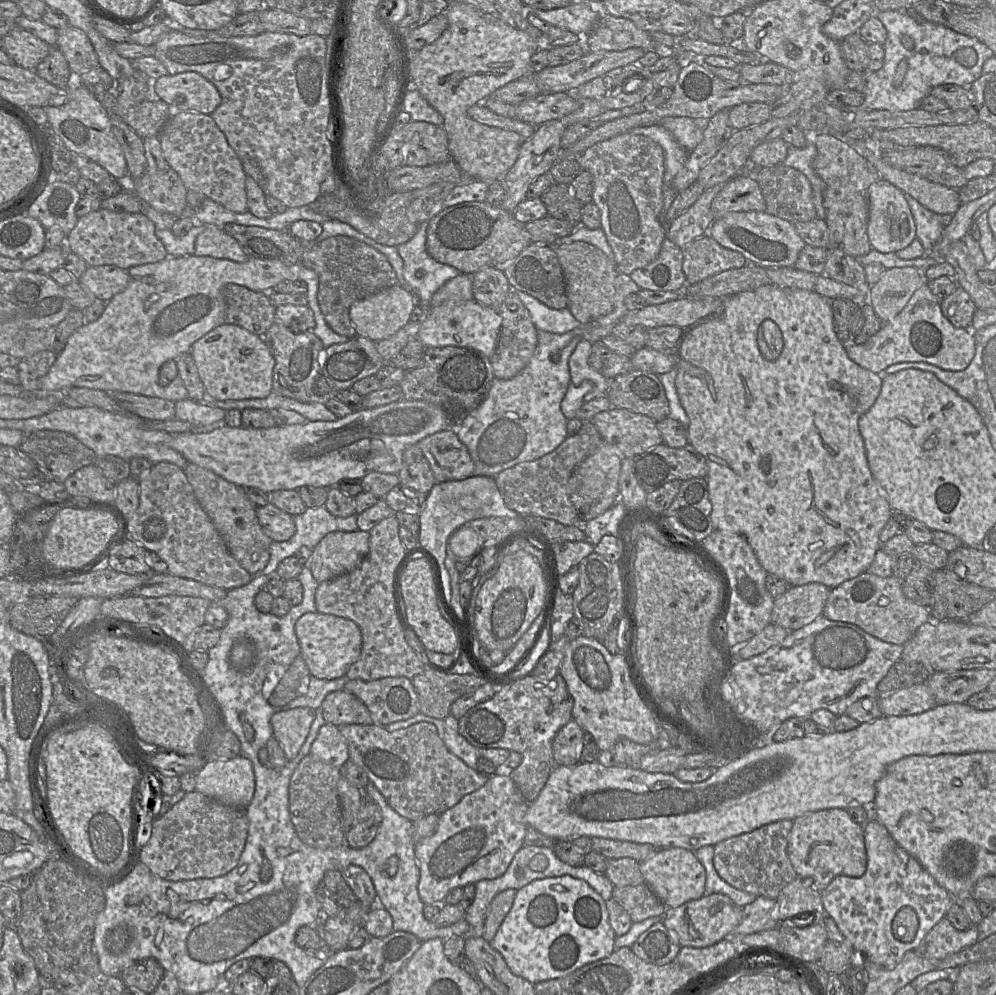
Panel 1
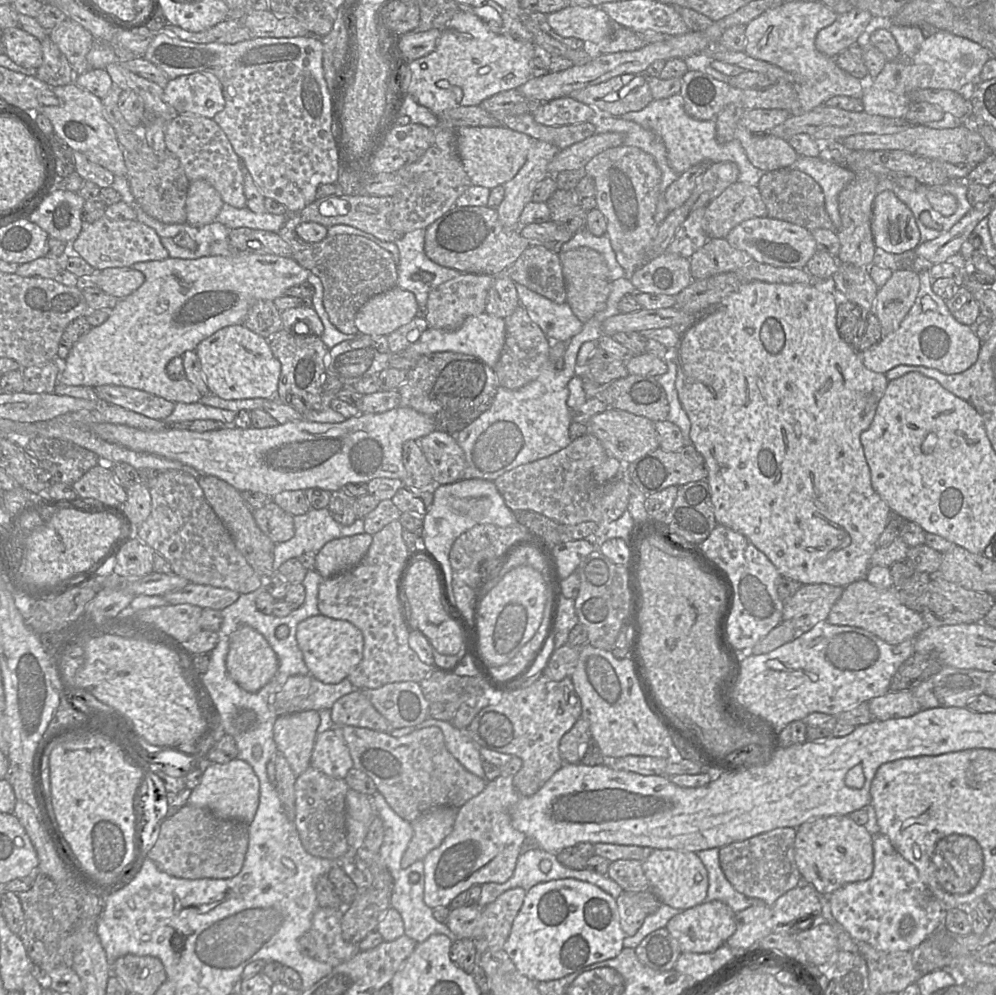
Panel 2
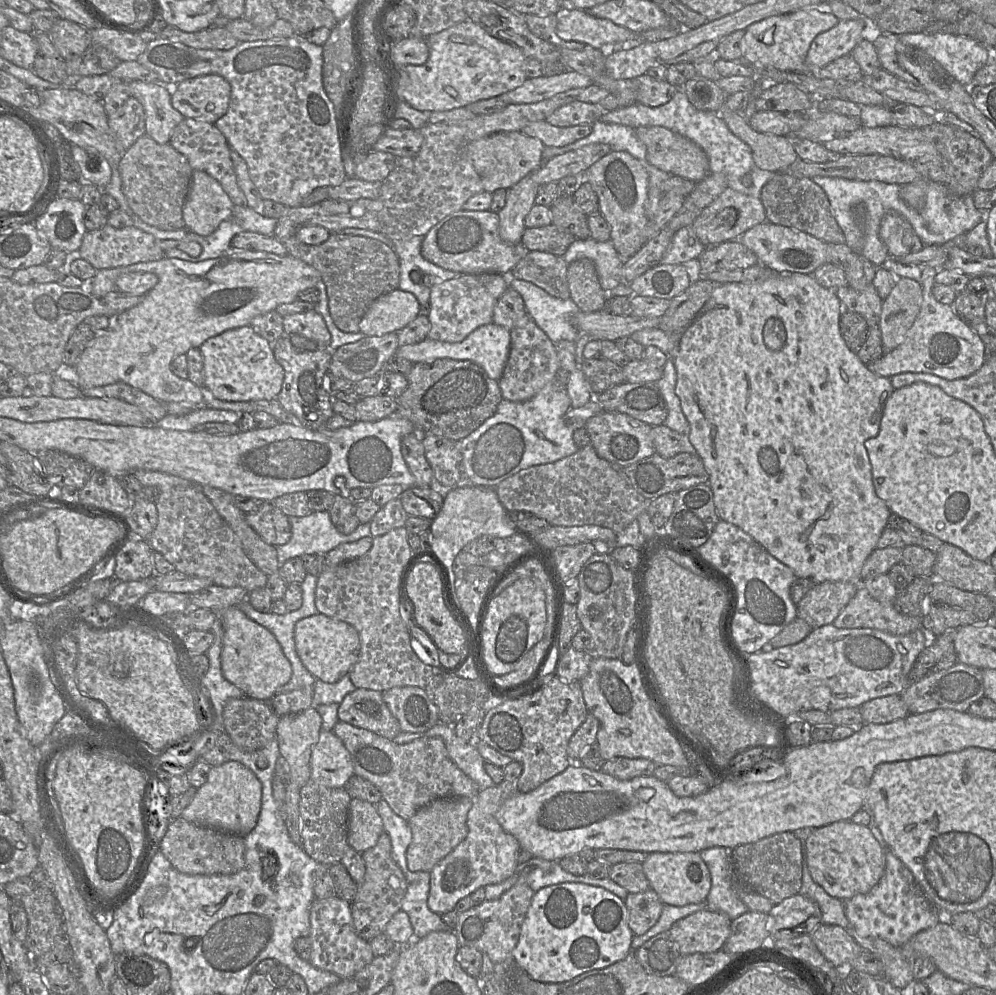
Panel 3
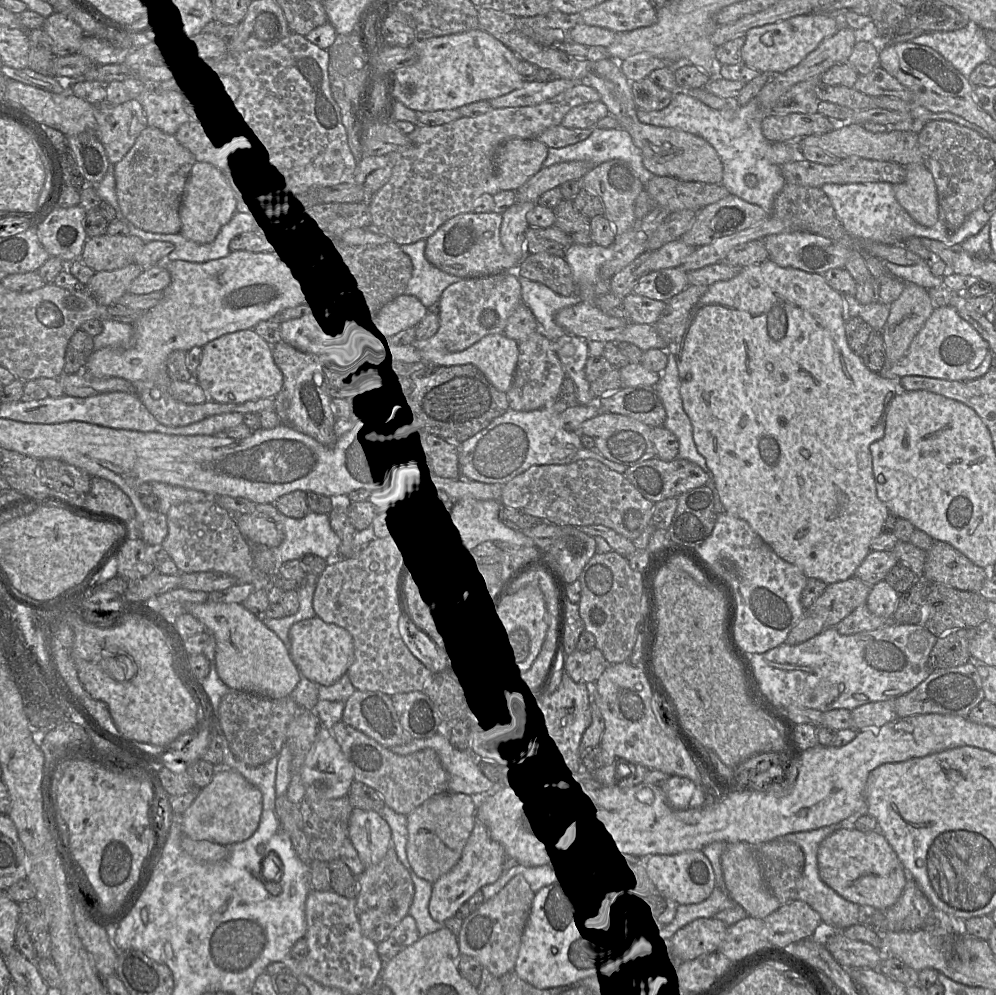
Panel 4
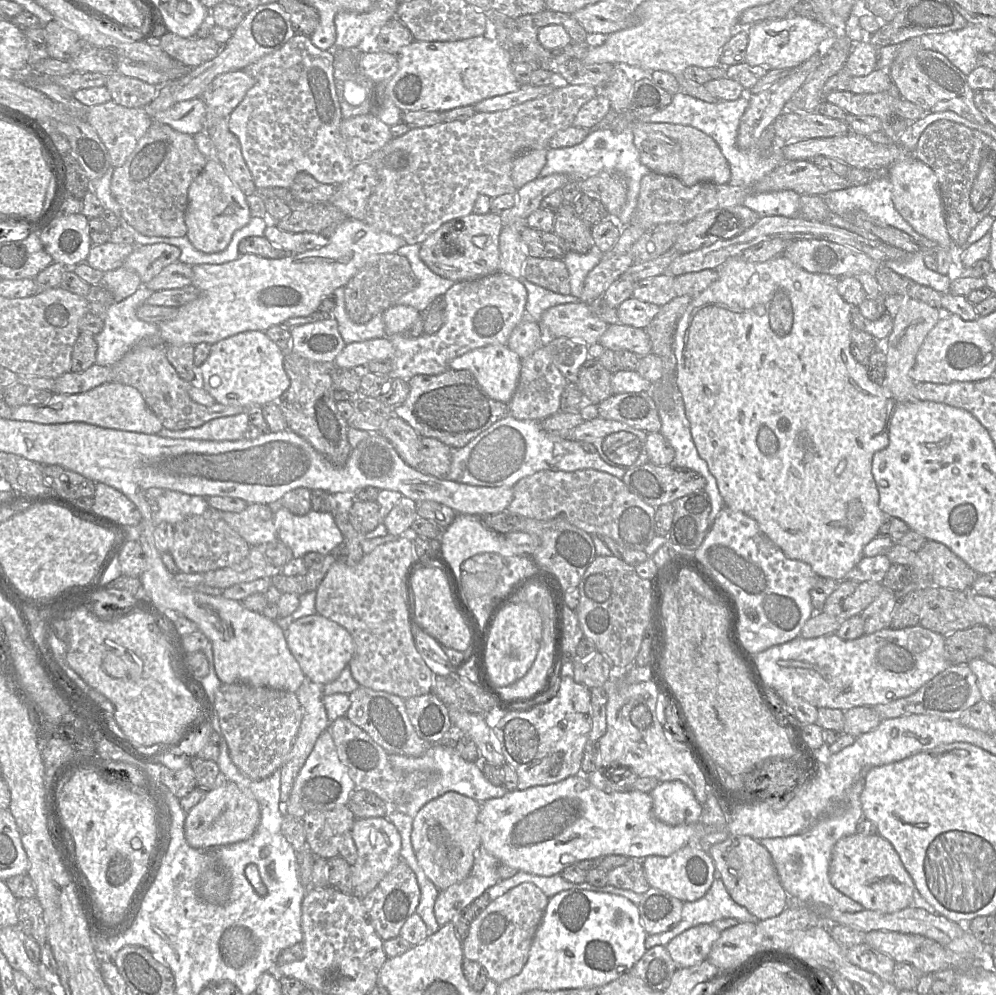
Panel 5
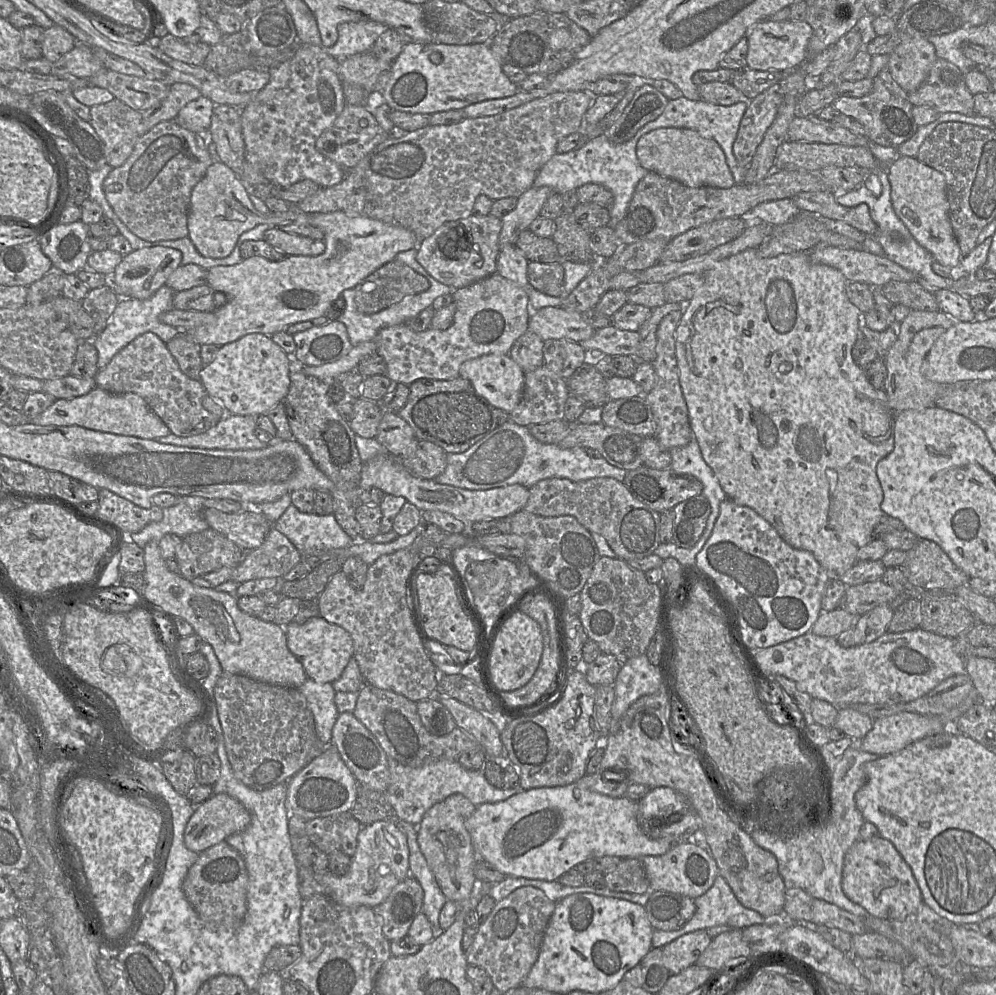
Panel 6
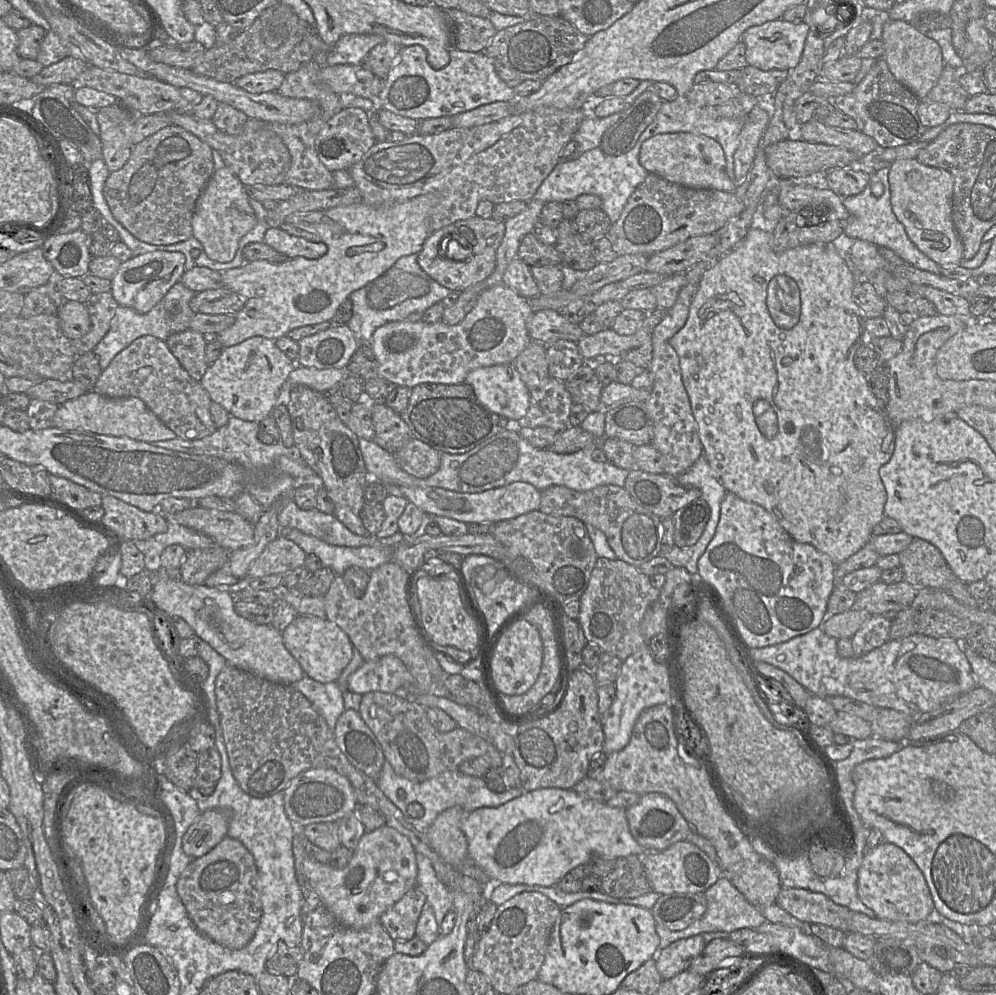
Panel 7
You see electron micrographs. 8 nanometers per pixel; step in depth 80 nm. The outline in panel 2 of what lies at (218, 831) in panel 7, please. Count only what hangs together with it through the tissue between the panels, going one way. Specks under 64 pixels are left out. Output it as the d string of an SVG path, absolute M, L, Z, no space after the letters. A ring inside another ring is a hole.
M236 758L228 763L205 764L201 782L192 790L187 805L205 808L219 819L250 824L259 805L259 795L259 779L253 768L246 761Z

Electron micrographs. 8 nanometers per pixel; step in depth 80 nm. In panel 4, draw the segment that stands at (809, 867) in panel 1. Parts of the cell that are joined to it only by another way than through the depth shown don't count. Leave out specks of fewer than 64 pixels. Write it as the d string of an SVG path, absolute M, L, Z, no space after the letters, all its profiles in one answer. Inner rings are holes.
M842 828L826 837L817 851L817 865L821 880L844 899L858 904L862 909L886 910L901 896L910 878L884 835L878 831L859 831L856 828Z

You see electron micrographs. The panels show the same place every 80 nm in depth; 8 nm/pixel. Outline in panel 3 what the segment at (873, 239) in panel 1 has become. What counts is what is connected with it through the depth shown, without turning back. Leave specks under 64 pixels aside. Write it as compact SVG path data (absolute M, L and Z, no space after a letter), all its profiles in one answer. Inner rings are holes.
M890 212L883 218L880 238L887 247L889 258L899 259L924 247L911 224L896 212Z

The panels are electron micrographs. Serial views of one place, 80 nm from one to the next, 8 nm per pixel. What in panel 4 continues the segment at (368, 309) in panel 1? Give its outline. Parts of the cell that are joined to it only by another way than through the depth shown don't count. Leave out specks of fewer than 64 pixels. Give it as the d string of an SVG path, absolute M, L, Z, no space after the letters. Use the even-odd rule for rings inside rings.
M399 295L381 305L368 321L368 327L378 338L386 338L408 327L415 327L427 313L418 299Z

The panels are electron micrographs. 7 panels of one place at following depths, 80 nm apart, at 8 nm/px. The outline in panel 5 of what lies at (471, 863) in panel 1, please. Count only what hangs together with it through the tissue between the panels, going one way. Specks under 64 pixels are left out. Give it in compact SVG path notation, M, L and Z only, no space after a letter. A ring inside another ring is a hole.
M482 847L474 852L474 863L470 874L463 881L449 886L447 889L439 892L434 904L435 919L440 927L448 923L453 923L459 919L459 913L486 890L500 880L497 868L500 862Z

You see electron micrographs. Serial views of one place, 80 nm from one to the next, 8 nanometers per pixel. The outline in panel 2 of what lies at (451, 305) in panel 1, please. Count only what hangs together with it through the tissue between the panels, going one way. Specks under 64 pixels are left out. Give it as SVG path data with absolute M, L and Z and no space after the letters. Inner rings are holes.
M484 312L477 316L468 317L461 327L454 331L429 327L421 333L414 343L410 343L408 348L417 352L420 356L447 351L472 355L483 360L491 368L494 368L500 358L505 343L505 336L504 319Z

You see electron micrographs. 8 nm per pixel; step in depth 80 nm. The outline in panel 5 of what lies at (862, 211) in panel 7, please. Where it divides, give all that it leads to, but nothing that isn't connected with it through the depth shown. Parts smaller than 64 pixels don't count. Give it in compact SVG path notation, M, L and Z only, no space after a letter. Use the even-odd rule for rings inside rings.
M878 176L865 185L851 186L841 190L830 191L823 195L823 198L831 212L839 217L844 218L844 215L848 212L854 209L861 209L869 218L875 220L875 223L891 226L905 232L911 236L922 249L934 249L936 246L935 242L916 232L895 209L892 200L892 184L888 176ZM922 250L908 253L908 256L903 261L887 261L882 263L892 271L918 284L931 287L940 293L949 292L951 280L947 275L939 274L926 267Z

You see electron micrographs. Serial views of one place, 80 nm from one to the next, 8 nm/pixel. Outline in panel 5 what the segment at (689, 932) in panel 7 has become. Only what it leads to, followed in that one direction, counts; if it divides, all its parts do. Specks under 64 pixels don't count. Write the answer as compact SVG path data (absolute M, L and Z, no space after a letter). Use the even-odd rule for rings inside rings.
M715 877L703 897L696 901L683 902L681 919L674 928L659 934L647 934L645 948L647 950L656 945L666 946L672 938L688 928L724 918L735 918L739 922L759 921L745 907L736 903L721 878Z

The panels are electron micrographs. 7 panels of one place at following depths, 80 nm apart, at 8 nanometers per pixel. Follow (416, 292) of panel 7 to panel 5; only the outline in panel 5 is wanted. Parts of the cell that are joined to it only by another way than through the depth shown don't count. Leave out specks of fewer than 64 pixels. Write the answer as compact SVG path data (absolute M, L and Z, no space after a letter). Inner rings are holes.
M397 252L382 254L368 262L344 286L345 309L356 324L365 324L377 314L383 313L406 293L415 289L418 279L408 259Z

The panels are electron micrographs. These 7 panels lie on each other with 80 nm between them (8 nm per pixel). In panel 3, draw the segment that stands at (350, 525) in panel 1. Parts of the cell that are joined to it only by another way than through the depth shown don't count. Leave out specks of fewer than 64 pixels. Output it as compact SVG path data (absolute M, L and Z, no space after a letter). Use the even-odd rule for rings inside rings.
M311 511L303 517L291 516L289 522L292 531L290 540L275 546L279 565L306 554L326 554L342 543L371 535L369 523L360 523L351 534L340 533L332 524L328 511Z

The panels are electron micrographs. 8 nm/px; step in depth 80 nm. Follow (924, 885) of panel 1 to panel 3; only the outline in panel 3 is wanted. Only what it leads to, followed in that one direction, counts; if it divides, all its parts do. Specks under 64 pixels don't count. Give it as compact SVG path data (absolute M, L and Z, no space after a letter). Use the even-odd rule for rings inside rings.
M885 847L885 869L880 880L867 893L843 900L845 915L858 935L877 937L901 947L918 932L940 922L945 915L929 898L909 868Z

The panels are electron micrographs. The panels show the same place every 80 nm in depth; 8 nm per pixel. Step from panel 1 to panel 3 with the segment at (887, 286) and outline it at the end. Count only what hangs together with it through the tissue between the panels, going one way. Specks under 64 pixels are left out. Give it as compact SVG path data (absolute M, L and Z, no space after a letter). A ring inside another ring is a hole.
M910 278L898 279L883 300L879 319L884 354L901 345L922 305L922 286Z

